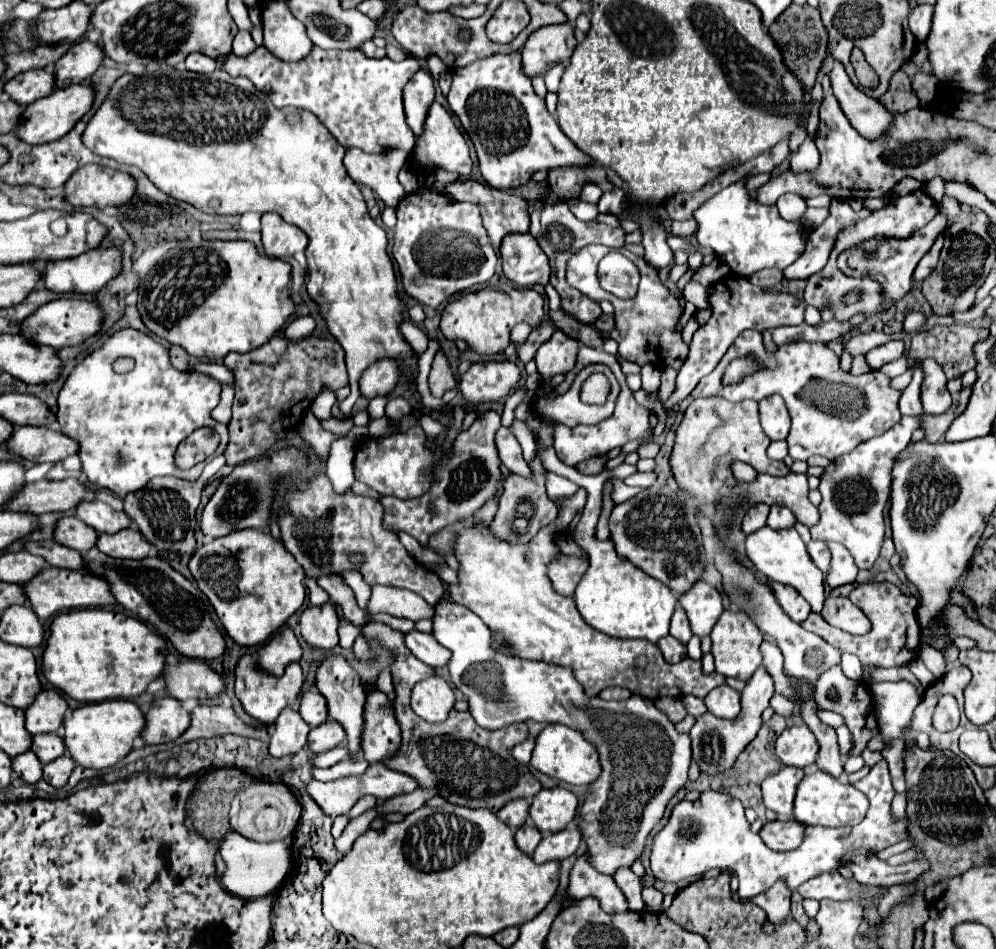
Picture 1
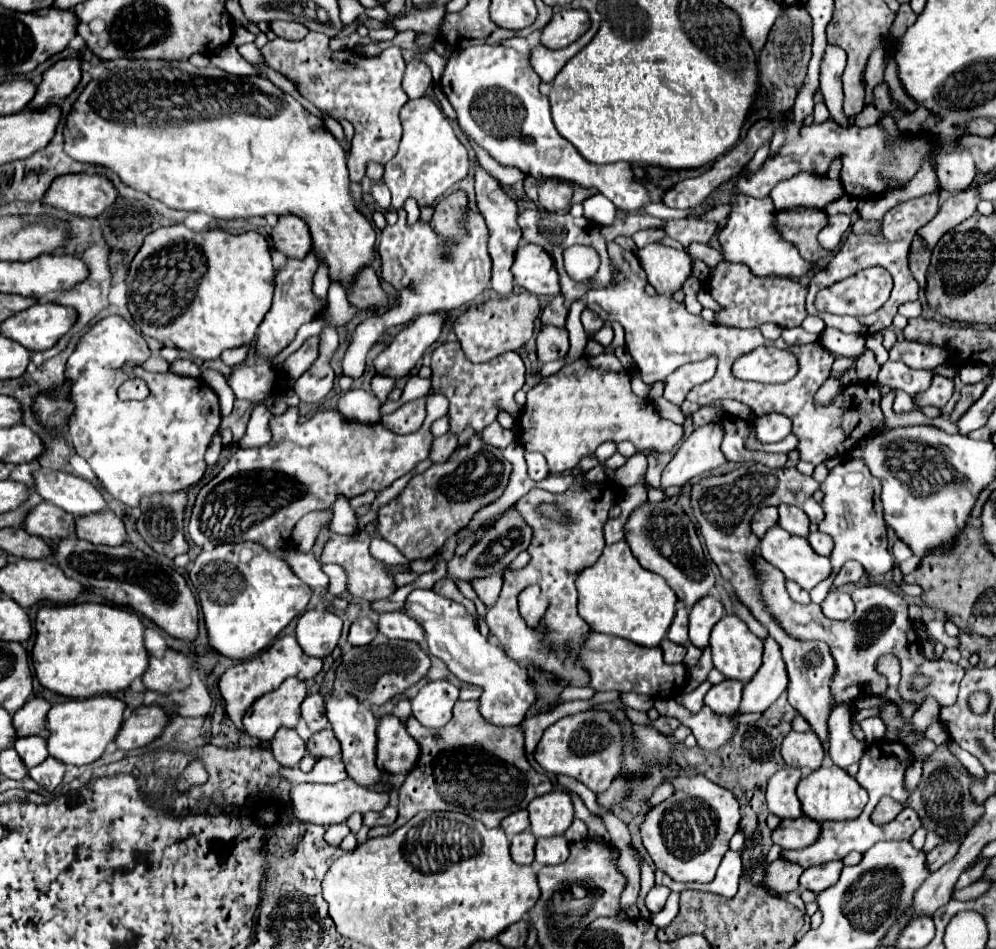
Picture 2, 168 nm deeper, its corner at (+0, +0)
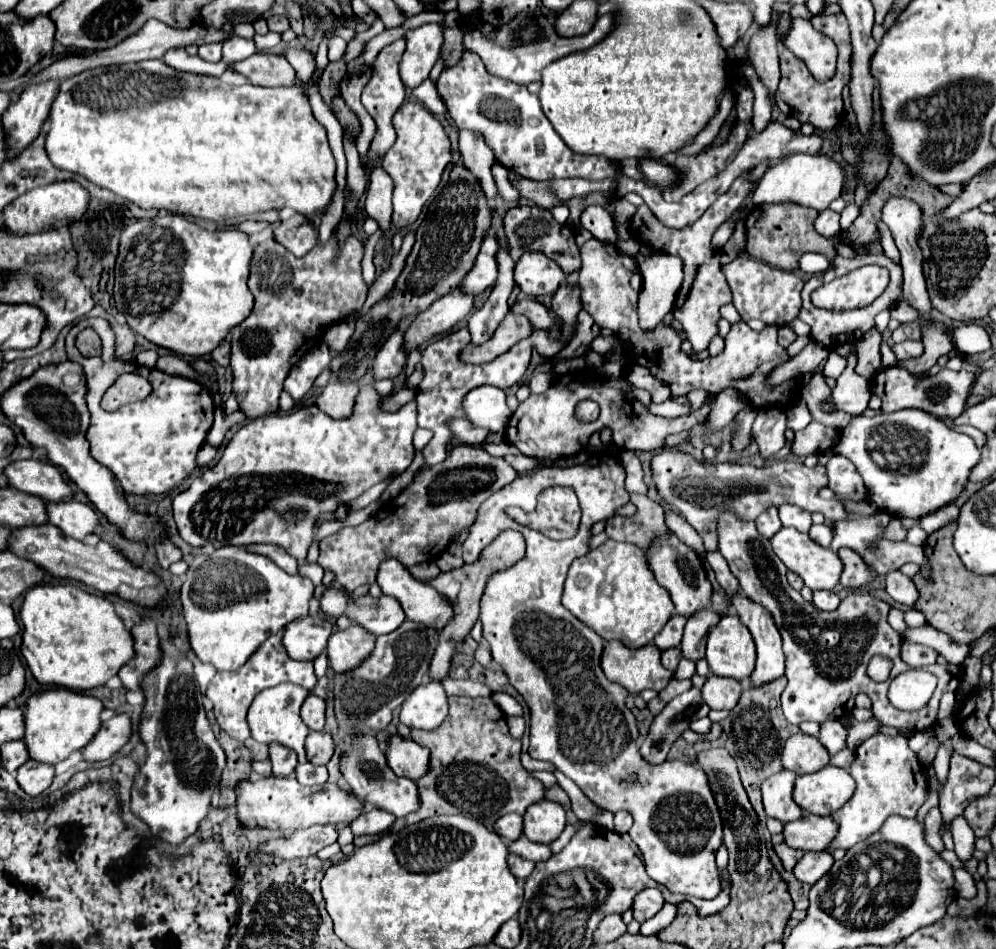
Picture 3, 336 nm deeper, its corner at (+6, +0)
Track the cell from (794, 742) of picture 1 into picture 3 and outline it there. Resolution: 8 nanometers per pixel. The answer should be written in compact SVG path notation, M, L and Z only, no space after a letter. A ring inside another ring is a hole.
M803 732L791 736L781 754L783 766L795 774L817 772L829 764L829 758L831 756L825 746L815 736Z

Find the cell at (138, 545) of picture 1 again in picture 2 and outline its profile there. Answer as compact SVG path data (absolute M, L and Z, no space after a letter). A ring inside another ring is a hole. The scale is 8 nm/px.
M103 510L93 516L77 516L75 536L91 544L117 546L125 542L125 526L121 518L115 516L111 510Z

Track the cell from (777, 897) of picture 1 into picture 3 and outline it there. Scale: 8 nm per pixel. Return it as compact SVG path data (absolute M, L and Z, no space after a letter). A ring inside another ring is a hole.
M775 844L773 850L777 852L777 856L779 856L779 860L783 862L783 868L785 868L787 872L793 870L793 866L797 864L797 860L799 860L801 854L803 854L801 850L793 850L793 848L785 846L785 844Z

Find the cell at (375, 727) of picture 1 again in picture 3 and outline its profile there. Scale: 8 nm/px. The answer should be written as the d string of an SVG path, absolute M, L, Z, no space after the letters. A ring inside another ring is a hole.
M401 734L387 736L387 764L397 776L405 776L417 780L425 774L429 764L429 750L413 742L411 738L403 738Z

